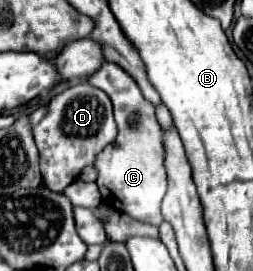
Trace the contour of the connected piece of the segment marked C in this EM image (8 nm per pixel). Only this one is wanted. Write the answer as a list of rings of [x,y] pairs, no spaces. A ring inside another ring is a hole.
[[[105,62],[93,76],[89,76],[89,84],[101,88],[111,98],[115,106],[115,122],[119,128],[115,142],[109,144],[95,160],[95,166],[99,170],[97,186],[103,202],[139,222],[159,226],[163,222],[161,200],[167,192],[167,170],[163,128],[155,118],[155,108],[149,100],[143,98],[135,80],[117,64]]]

